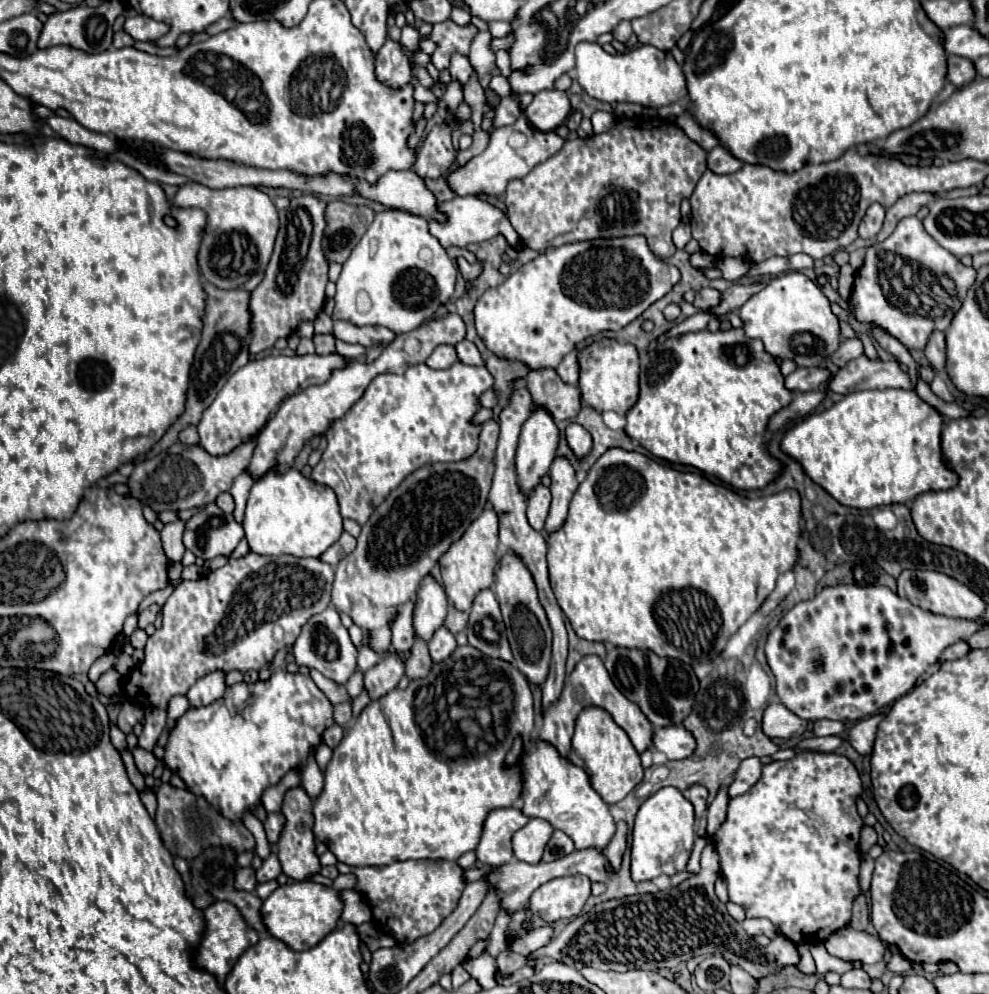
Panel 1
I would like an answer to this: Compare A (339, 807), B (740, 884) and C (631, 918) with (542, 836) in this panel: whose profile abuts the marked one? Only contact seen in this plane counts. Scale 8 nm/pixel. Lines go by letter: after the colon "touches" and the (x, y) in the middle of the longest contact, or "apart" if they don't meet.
A: touches (512, 837)
B: apart
C: apart

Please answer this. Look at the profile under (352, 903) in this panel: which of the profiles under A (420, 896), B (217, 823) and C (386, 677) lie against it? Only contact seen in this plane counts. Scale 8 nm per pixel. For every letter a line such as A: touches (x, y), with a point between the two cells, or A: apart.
A: touches (365, 901)
B: apart
C: apart

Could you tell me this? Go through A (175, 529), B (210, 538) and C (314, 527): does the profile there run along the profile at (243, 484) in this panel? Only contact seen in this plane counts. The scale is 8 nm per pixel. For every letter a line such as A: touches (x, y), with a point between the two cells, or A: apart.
A: apart
B: touches (236, 519)
C: touches (246, 501)

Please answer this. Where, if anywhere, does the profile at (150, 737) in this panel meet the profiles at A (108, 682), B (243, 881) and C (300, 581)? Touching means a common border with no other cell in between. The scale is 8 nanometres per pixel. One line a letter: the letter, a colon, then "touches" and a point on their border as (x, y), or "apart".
A: apart
B: apart
C: touches (156, 707)

